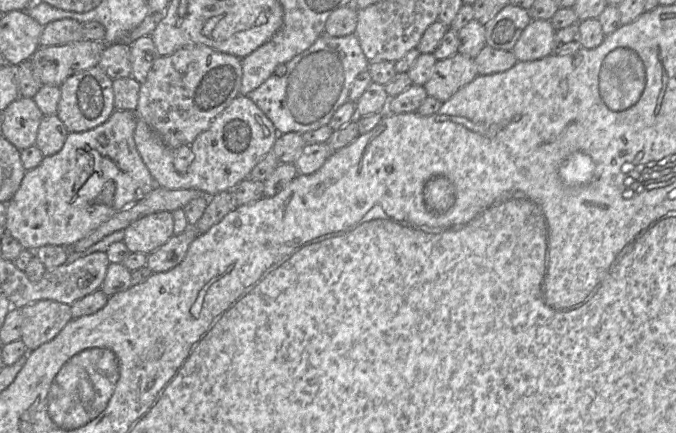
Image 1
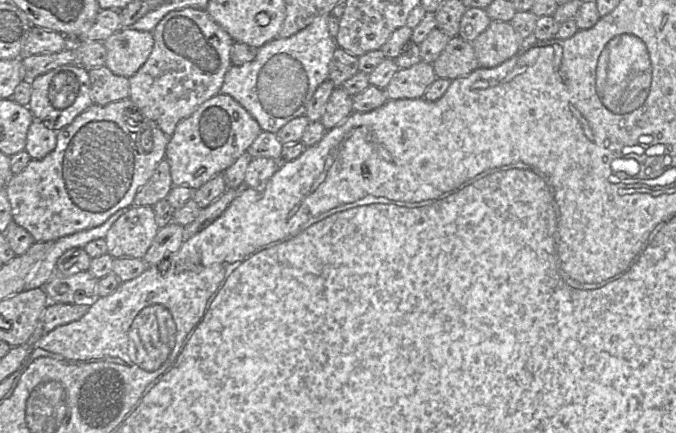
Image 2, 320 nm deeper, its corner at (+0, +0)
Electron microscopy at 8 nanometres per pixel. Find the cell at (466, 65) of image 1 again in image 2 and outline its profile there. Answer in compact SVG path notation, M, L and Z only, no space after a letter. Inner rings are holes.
M421 61L407 69L399 69L384 92L391 100L421 98L436 79L432 64Z

